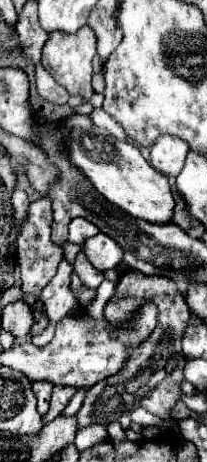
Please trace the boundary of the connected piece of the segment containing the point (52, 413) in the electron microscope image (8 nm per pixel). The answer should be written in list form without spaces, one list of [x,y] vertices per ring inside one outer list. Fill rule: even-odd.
[[[54,386],[51,394],[49,414],[43,416],[43,422],[47,424],[57,418],[57,414],[67,406],[67,402],[73,398],[75,392],[77,392],[77,389],[74,387]]]

